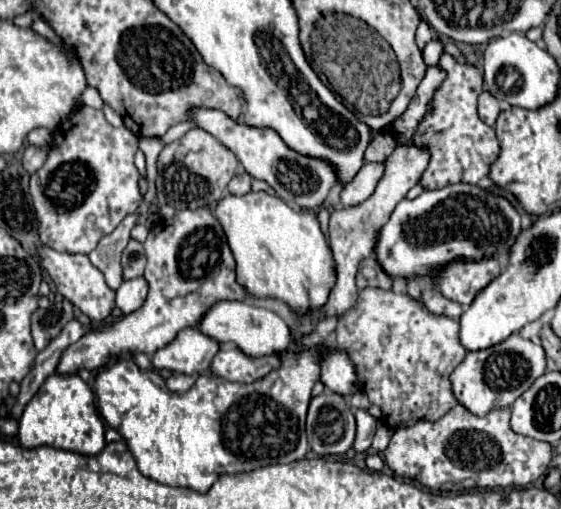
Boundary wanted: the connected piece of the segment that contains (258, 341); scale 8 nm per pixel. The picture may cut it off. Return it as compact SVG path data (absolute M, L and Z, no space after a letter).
M221 300L215 302L199 320L197 328L215 338L217 342L235 342L245 354L251 356L267 356L267 354L281 354L291 344L291 330L289 326L271 310L253 306L249 302L239 300Z

